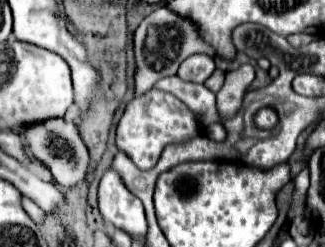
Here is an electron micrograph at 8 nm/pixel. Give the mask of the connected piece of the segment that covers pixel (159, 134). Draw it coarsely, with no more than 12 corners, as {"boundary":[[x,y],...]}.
{"boundary":[[149,90],[127,102],[115,146],[141,170],[167,144],[205,134],[173,94]]}

